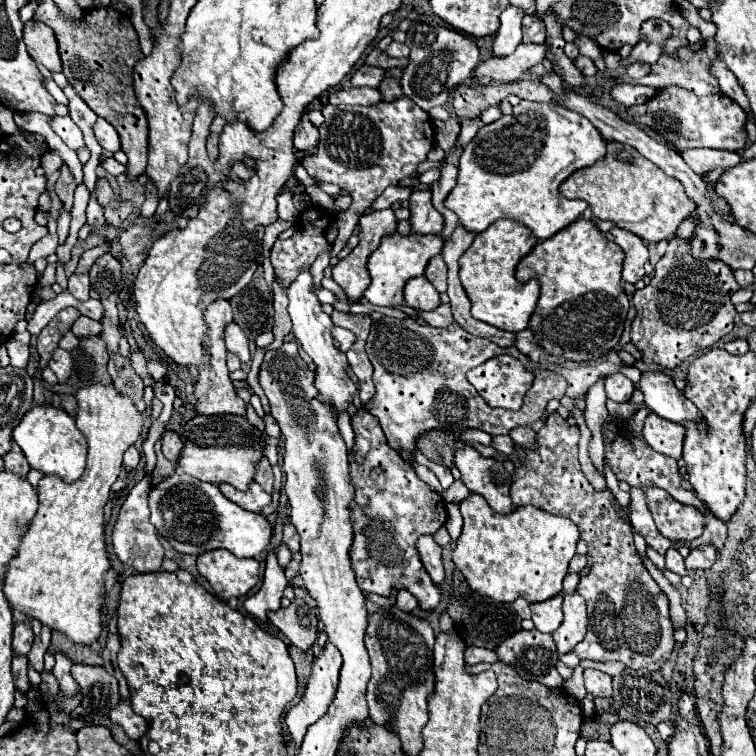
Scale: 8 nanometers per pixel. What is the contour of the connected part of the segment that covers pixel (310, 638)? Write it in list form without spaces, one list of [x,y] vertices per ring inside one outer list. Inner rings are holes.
[[[294,599],[286,609],[270,611],[268,621],[298,649],[308,651],[318,637],[316,609],[308,607],[302,599]]]

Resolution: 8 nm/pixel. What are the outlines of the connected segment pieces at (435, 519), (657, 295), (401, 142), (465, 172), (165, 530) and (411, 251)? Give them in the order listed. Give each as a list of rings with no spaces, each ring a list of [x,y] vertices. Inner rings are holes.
[[[358,409],[350,421],[354,429],[354,449],[350,453],[350,479],[354,485],[350,517],[354,541],[350,547],[350,561],[358,587],[364,593],[366,585],[392,585],[392,589],[408,589],[418,597],[422,609],[432,609],[440,601],[440,591],[428,577],[424,565],[420,565],[416,539],[424,533],[432,535],[444,525],[444,499],[416,475],[412,465],[400,459],[396,449],[388,445],[388,439],[372,413]]]
[[[672,239],[666,255],[656,263],[650,283],[634,293],[636,319],[632,323],[632,343],[642,351],[644,361],[674,369],[680,361],[714,345],[734,327],[734,305],[730,295],[738,291],[732,269],[720,259],[692,257],[690,239]]]
[[[400,97],[396,101],[380,101],[376,105],[324,105],[324,123],[318,127],[320,141],[316,153],[302,161],[312,179],[334,183],[350,193],[354,199],[346,213],[336,217],[338,241],[333,243],[330,257],[336,257],[350,239],[356,221],[384,193],[386,187],[398,185],[402,177],[416,177],[416,167],[434,145],[434,129],[426,111],[412,99]]]
[[[520,101],[514,107],[512,115],[500,117],[498,121],[480,127],[476,137],[464,147],[464,153],[460,157],[458,183],[446,199],[446,207],[452,209],[460,217],[460,223],[472,233],[488,229],[500,217],[508,217],[524,223],[538,239],[544,241],[550,239],[554,233],[562,231],[564,227],[568,227],[570,223],[574,223],[576,219],[580,219],[588,207],[584,201],[566,199],[558,191],[560,183],[580,167],[588,167],[600,161],[604,155],[606,155],[604,137],[590,121],[578,117],[578,113],[572,113],[556,103]]]
[[[180,469],[150,489],[148,507],[150,523],[178,553],[200,555],[212,549],[228,549],[236,557],[258,557],[270,547],[272,527],[264,517],[234,505],[220,493],[218,485],[188,477]]]
[[[392,233],[388,237],[382,239],[380,247],[370,255],[368,261],[368,271],[372,277],[370,287],[364,293],[364,299],[374,303],[374,305],[382,305],[382,307],[396,307],[402,305],[402,291],[404,291],[404,283],[412,277],[424,275],[426,263],[430,257],[438,255],[444,247],[444,241],[440,235],[422,235],[422,233],[410,233],[410,235],[400,235],[400,233]]]

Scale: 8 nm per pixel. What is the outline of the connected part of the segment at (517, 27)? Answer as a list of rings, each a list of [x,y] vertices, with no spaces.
[[[508,5],[500,13],[500,31],[496,33],[496,41],[492,45],[492,53],[496,57],[508,57],[522,41],[522,17],[524,11],[520,7]]]

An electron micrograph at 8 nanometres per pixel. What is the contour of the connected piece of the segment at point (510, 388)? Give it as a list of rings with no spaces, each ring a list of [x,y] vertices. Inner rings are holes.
[[[498,355],[466,373],[468,381],[490,407],[520,409],[534,375],[510,355]]]

